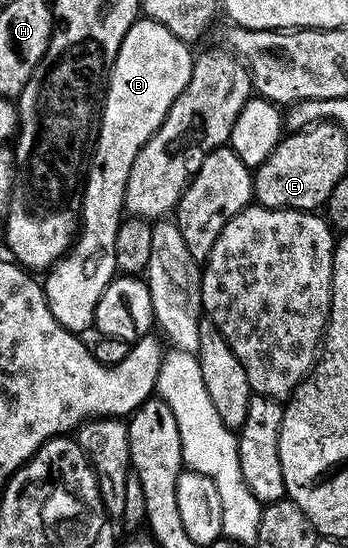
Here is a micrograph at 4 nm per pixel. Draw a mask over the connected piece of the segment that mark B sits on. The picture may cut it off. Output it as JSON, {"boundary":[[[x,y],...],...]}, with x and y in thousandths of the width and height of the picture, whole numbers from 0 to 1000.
{"boundary":[[[399,31],[376,46],[376,53],[365,53],[365,60],[353,68],[353,75],[342,82],[342,97],[330,104],[325,120],[313,124],[313,142],[305,150],[302,162],[296,168],[296,186],[284,195],[284,226],[279,232],[279,245],[267,265],[273,279],[261,283],[247,316],[244,328],[236,339],[233,352],[233,391],[227,394],[227,420],[198,453],[149,487],[138,489],[135,500],[141,502],[132,509],[124,509],[124,536],[132,549],[141,551],[141,562],[147,571],[158,578],[158,586],[170,586],[170,593],[181,593],[213,608],[244,608],[253,597],[270,595],[267,580],[273,578],[273,568],[284,557],[284,542],[296,542],[296,527],[307,527],[307,520],[328,509],[339,500],[336,478],[330,476],[330,432],[342,425],[348,409],[353,405],[353,394],[362,391],[359,381],[359,356],[368,318],[376,312],[376,305],[385,301],[388,286],[397,283],[402,270],[417,268],[422,255],[434,252],[463,232],[468,219],[480,214],[480,206],[491,199],[491,192],[511,181],[526,170],[526,162],[537,155],[537,148],[549,148],[549,126],[555,124],[555,109],[560,106],[557,95],[552,93],[546,80],[523,75],[514,68],[503,68],[503,60],[491,60],[491,53],[471,49],[457,38],[425,31]]]}

